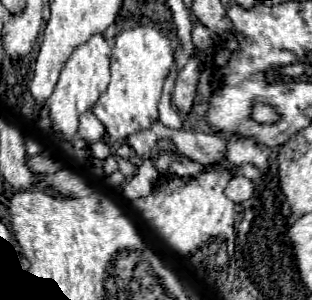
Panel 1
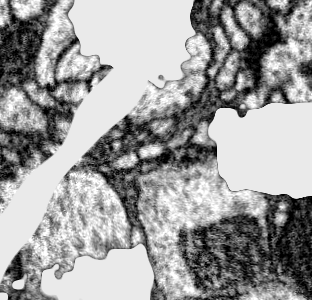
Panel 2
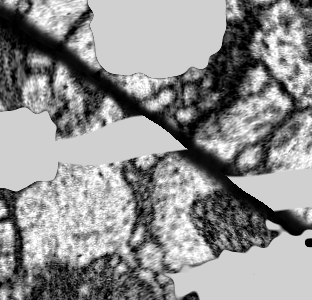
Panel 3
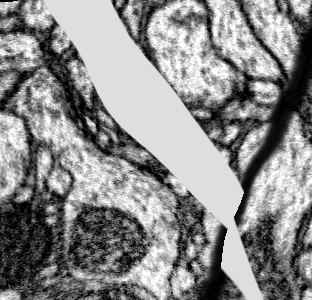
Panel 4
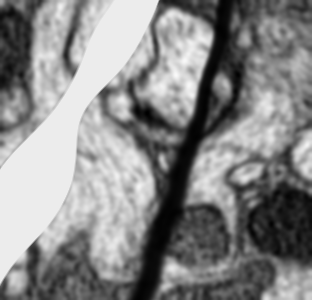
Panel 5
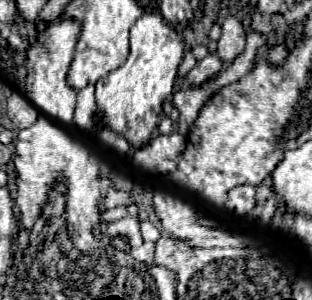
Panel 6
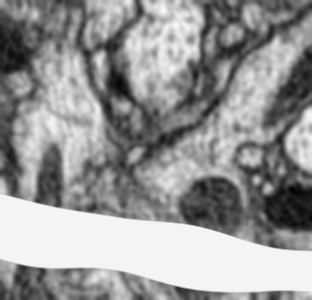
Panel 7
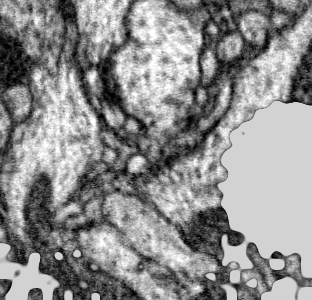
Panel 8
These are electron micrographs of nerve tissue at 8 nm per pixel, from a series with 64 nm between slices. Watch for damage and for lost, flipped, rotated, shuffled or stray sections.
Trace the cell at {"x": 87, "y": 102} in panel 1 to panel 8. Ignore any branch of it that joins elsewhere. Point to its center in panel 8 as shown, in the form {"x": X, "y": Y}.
{"x": 99, "y": 2}

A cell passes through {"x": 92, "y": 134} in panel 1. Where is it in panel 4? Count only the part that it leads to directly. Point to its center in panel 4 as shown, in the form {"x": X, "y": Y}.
{"x": 265, "y": 92}

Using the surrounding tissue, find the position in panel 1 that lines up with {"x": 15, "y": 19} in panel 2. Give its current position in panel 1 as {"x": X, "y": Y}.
{"x": 8, "y": 45}

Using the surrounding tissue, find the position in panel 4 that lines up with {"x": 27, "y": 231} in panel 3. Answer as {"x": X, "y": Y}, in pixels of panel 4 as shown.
{"x": 299, "y": 216}

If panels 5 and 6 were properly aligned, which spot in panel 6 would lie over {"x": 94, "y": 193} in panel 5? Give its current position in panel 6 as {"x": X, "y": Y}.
{"x": 60, "y": 152}

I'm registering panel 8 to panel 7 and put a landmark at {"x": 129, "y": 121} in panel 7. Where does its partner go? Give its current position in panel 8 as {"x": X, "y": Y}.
{"x": 126, "y": 132}

